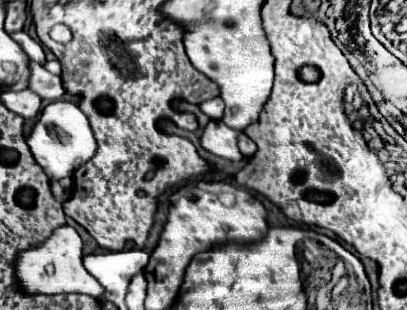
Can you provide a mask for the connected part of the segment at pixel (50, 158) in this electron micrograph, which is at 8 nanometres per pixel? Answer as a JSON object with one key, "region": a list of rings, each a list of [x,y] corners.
{"region":[[[52,101],[42,109],[38,123],[28,137],[30,151],[36,163],[46,171],[50,179],[62,179],[72,175],[80,165],[84,165],[96,153],[96,139],[88,117],[70,101]]]}

